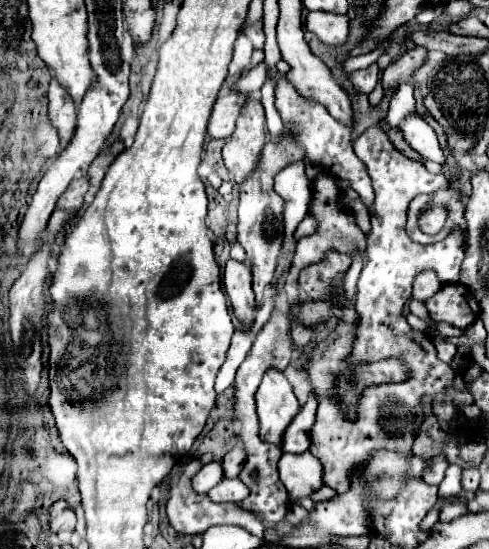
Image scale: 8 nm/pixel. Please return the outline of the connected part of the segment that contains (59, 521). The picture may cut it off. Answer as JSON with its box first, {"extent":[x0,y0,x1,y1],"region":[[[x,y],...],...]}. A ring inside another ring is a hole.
{"extent":[50,500,76,532],"region":[[[58,500],[52,508],[50,508],[50,514],[52,514],[52,530],[54,532],[64,532],[64,530],[74,530],[76,526],[76,514],[74,510],[70,508],[70,504],[66,500]]]}

